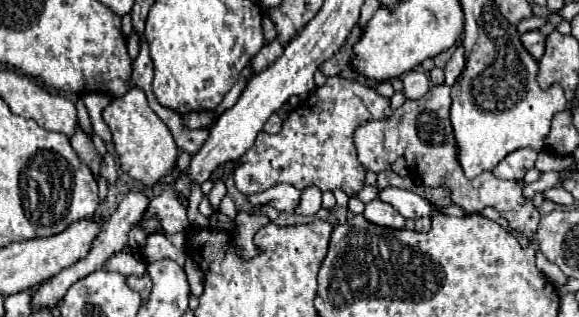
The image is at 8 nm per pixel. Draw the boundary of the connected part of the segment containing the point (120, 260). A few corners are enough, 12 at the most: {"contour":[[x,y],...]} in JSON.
{"contour":[[112,254],[106,270],[148,274],[148,264],[130,254]]}

